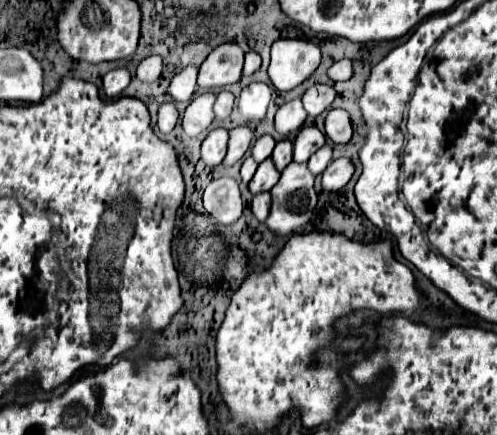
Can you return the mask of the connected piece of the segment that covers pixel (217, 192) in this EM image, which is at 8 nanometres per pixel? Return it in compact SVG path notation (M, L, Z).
M232 177L212 181L204 191L204 209L222 225L236 223L244 211L238 181Z

